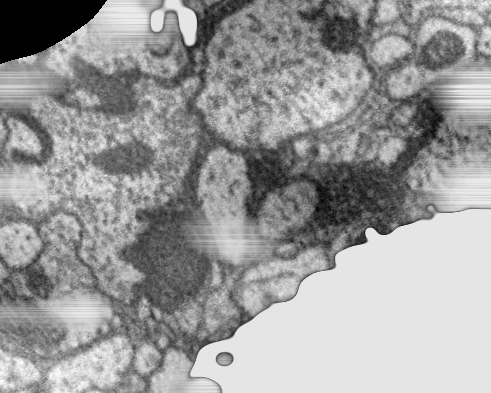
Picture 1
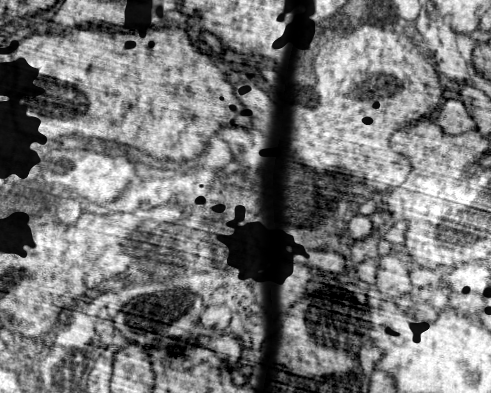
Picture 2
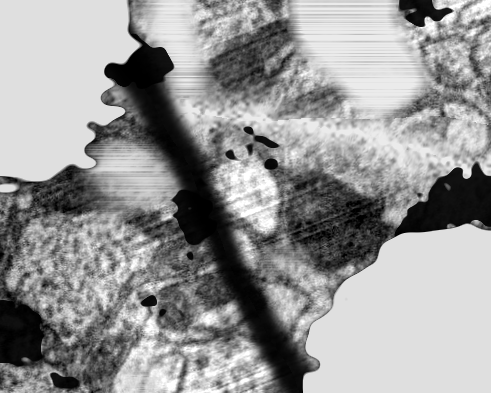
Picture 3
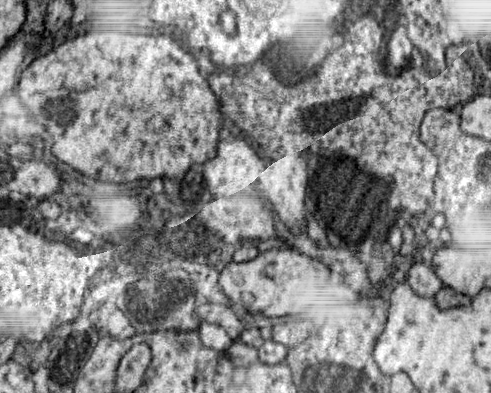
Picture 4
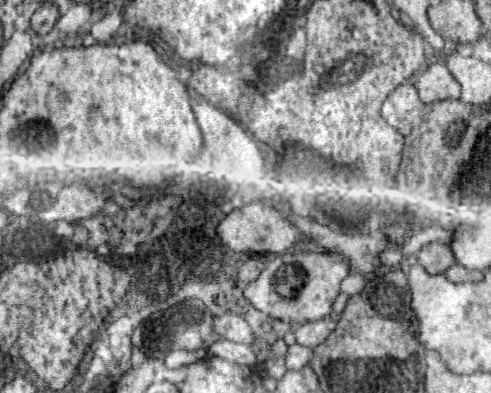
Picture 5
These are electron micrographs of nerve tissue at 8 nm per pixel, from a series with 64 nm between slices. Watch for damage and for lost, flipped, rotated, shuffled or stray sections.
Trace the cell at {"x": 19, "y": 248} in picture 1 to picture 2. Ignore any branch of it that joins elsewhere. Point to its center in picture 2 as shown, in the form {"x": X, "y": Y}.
{"x": 455, "y": 120}

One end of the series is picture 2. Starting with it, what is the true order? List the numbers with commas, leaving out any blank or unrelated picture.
2, 5, 3, 4, 1

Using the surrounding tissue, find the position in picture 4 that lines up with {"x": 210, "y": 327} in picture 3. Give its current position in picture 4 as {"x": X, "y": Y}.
{"x": 170, "y": 326}

